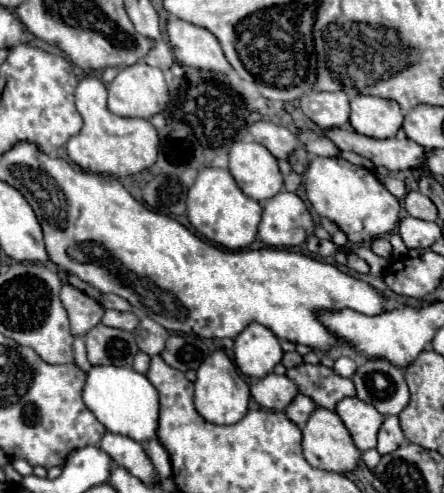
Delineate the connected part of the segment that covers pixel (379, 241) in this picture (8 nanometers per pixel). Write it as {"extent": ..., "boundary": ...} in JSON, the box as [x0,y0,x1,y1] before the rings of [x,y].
{"extent":[372,238,392,258],"boundary":[[[376,238],[372,242],[372,250],[374,250],[374,254],[378,254],[382,258],[390,258],[392,256],[392,244],[388,242],[388,238]]]}

